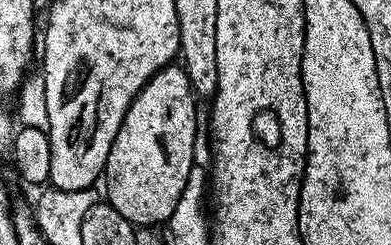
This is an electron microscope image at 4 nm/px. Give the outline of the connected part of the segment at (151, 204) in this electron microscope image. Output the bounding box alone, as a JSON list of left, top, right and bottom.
[105,66,197,228]

